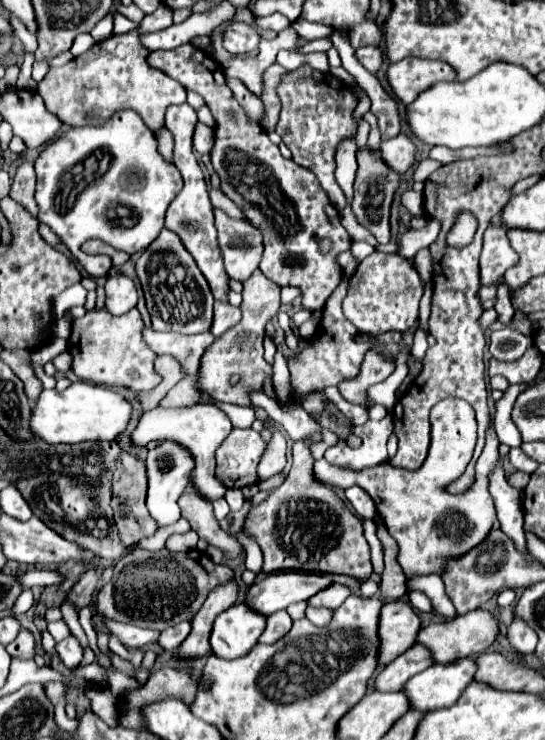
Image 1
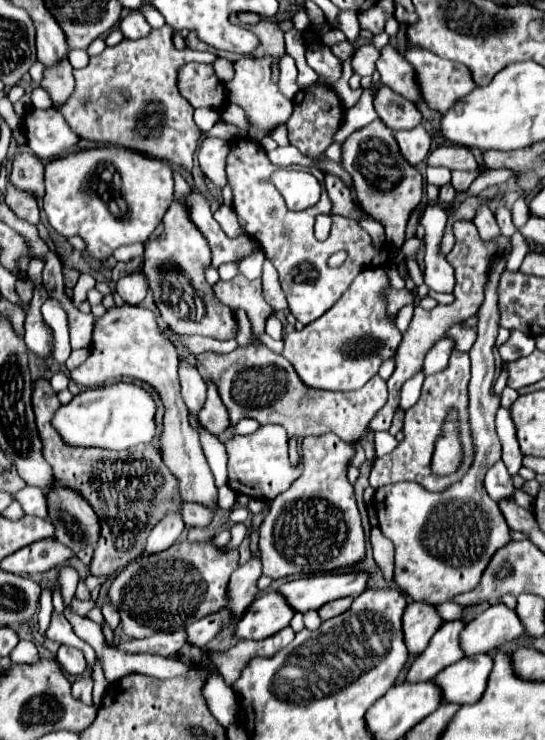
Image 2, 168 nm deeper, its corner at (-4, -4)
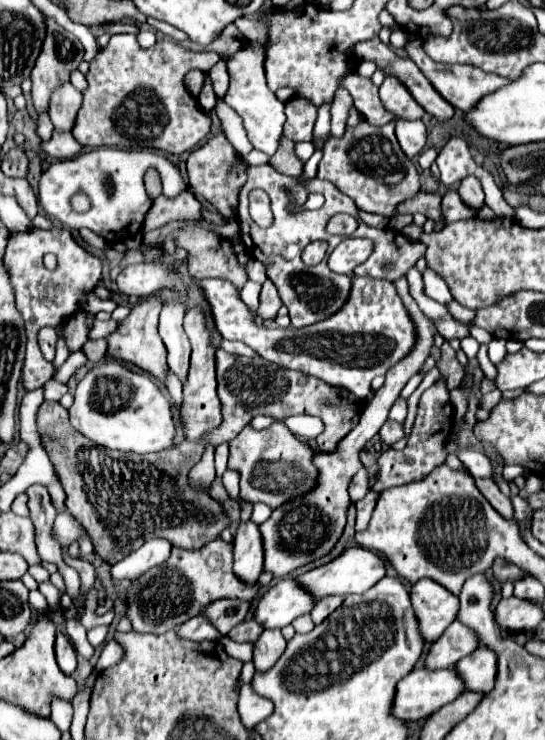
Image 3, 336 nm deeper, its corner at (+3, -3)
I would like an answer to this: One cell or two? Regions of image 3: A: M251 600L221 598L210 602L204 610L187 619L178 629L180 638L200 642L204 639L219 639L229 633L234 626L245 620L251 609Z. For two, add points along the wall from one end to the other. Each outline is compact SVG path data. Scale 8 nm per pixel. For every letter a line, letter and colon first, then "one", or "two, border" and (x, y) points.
A: two, border (204, 610), (203, 612), (222, 635)

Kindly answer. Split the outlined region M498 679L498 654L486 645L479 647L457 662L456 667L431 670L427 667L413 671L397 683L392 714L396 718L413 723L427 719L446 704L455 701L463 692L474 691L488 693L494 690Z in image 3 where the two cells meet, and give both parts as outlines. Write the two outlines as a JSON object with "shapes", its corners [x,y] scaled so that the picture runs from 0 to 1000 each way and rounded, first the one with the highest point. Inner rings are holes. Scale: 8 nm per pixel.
{"shapes":[[[[892,872],[839,895],[837,905],[855,923],[855,934],[895,936],[914,918],[914,884]]],[[[783,901],[758,904],[758,907],[728,923],[727,941],[721,947],[719,965],[727,970],[758,977],[763,973],[783,972],[818,951],[835,947],[850,935],[855,935],[855,923],[837,901],[817,901],[791,905]]]]}

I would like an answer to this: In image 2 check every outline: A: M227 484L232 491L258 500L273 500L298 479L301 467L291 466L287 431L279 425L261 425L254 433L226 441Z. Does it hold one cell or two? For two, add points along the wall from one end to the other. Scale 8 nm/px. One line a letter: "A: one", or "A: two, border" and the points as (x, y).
A: one

